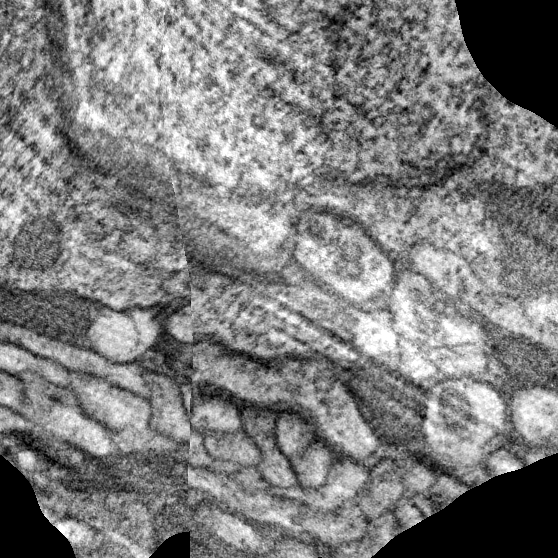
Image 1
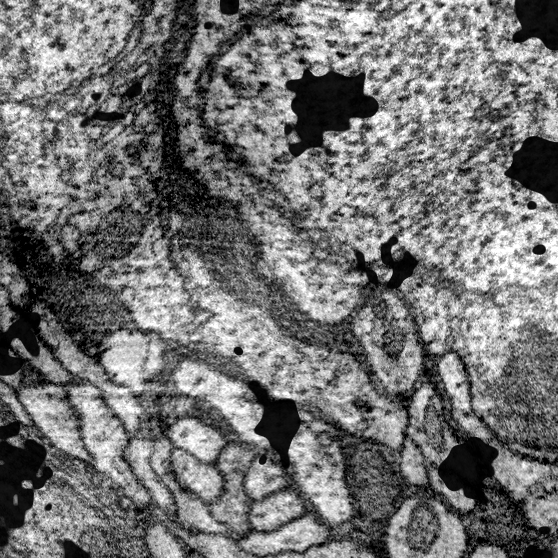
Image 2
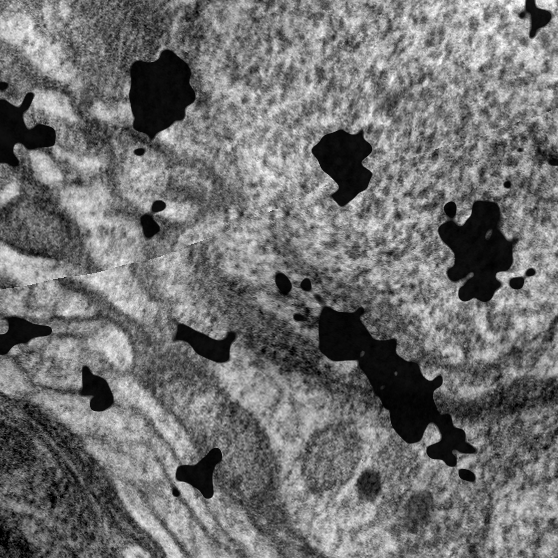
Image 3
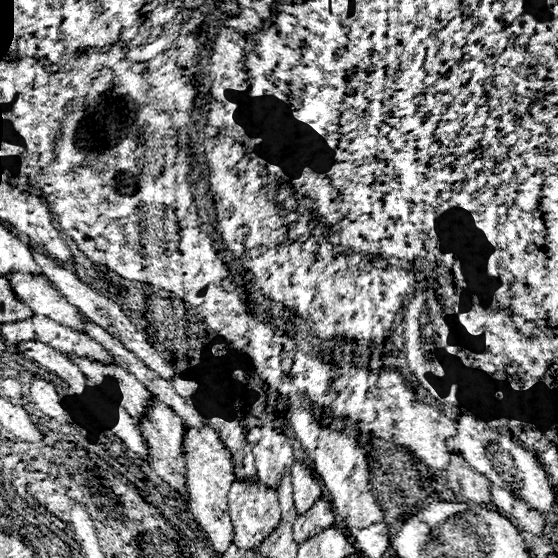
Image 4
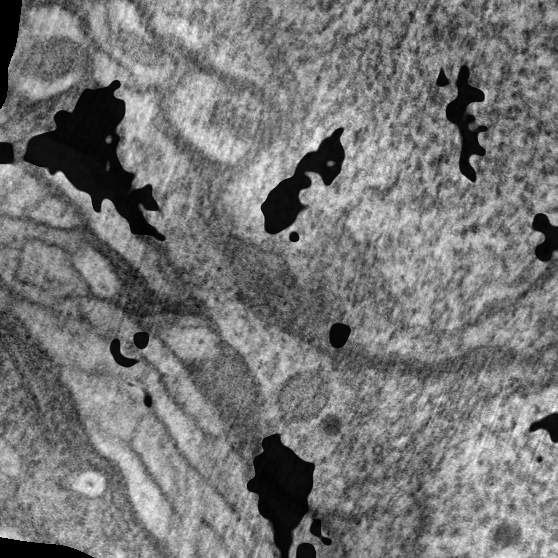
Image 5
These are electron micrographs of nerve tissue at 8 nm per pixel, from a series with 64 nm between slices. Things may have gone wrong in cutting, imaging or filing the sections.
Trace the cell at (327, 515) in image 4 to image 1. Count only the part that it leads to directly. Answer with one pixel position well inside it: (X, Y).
(310, 467)

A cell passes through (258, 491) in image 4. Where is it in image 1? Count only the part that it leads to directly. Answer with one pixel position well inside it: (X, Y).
(240, 448)

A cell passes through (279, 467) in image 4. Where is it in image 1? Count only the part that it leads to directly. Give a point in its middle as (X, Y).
(209, 413)

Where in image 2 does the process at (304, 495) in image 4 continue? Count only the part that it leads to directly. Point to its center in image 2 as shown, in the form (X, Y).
(264, 478)

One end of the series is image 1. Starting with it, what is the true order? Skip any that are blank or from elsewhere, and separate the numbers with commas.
1, 2, 5, 3, 4

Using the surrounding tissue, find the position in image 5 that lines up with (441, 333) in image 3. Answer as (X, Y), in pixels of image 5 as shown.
(411, 301)

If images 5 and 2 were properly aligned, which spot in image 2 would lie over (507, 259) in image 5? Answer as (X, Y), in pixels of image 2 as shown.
(276, 47)

